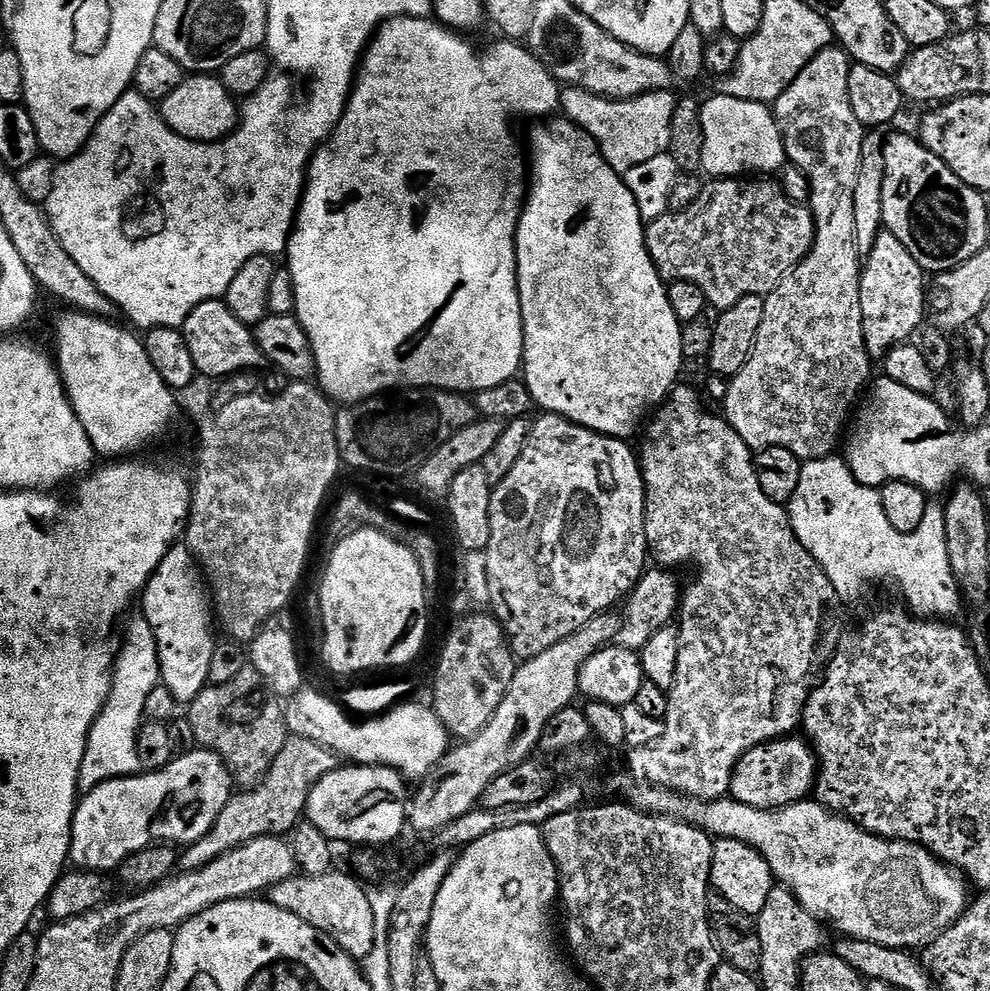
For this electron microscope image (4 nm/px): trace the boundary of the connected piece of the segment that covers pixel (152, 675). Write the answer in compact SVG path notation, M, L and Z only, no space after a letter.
M144 618L132 620L118 648L116 667L112 674L112 689L103 710L100 711L100 717L94 722L90 747L82 758L78 785L81 793L94 790L107 780L119 780L125 774L141 771L138 734L140 725L146 720L146 697L150 695L150 690L154 690L154 686L161 683L159 646L156 644L155 631Z

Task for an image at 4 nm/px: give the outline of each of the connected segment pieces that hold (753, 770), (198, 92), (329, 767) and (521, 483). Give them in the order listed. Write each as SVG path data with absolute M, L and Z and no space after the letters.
M781 738L769 740L766 744L754 746L734 766L731 799L758 810L774 810L809 799L813 791L818 761L809 741L804 738Z
M216 74L185 75L182 86L178 86L178 90L174 90L174 94L170 94L165 100L159 101L158 111L160 117L170 126L170 130L187 140L223 140L238 127L237 97L228 91L224 81Z
M289 735L286 746L282 746L282 754L274 758L274 766L270 766L260 782L232 795L208 833L179 853L179 871L202 870L202 866L210 866L214 858L222 858L222 854L230 854L230 850L238 850L238 846L254 842L254 838L283 837L291 833L305 815L310 790L314 790L322 777L341 767L341 764L341 757L326 746L310 738Z
M544 414L541 417L540 421L537 419L533 423L532 433L526 442L526 450L522 450L522 458L518 458L514 470L510 470L504 481L492 489L490 542L486 552L486 574L490 574L492 599L490 608L496 619L504 626L512 655L521 661L533 660L538 654L550 650L550 646L570 638L570 634L586 626L586 622L590 622L594 617L615 609L612 607L616 603L619 605L644 575L646 571L644 559L647 561L650 556L644 521L644 475L640 472L640 461L634 448L632 452L633 445L623 440L615 440L613 436L603 436L600 432L583 428L580 424L573 424L564 416Z

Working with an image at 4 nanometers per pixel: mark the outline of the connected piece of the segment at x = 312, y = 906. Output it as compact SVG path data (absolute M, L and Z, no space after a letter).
M333 870L317 876L291 876L270 889L270 899L274 906L285 908L302 918L302 922L314 926L321 936L334 938L334 942L338 942L338 946L357 962L365 960L378 943L376 915L369 889L364 889L354 877L344 872Z

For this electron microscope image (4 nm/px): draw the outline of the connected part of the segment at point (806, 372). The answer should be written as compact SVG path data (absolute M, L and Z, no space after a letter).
M839 46L826 47L808 63L802 70L802 74L798 74L798 78L794 78L794 82L790 87L774 102L776 125L780 128L780 133L784 138L787 163L791 167L800 170L809 179L810 207L812 217L816 223L816 237L812 243L812 248L806 254L806 258L802 263L773 292L768 293L764 297L762 326L758 326L758 338L754 342L754 350L750 354L746 366L742 366L739 374L728 380L728 393L724 401L722 401L724 419L727 420L731 428L738 430L742 442L746 442L748 448L759 450L782 446L786 450L790 450L801 462L817 460L823 456L831 456L837 451L836 443L839 440L841 443L842 437L846 432L846 425L853 415L852 407L855 406L856 399L860 396L860 391L864 387L866 387L865 389L869 387L868 379L871 378L872 367L874 367L874 361L866 350L866 342L862 334L862 298L860 297L862 248L861 245L856 243L856 235L854 234L854 185L858 182L858 170L860 169L860 159L862 158L862 142L866 135L866 129L863 124L858 122L858 118L854 118L854 109L850 107L850 70L852 65L853 61L843 48Z

